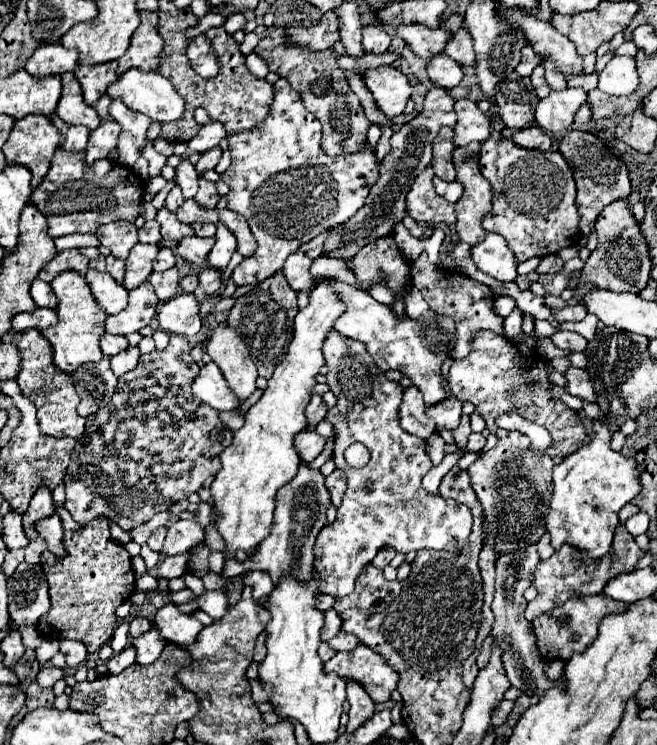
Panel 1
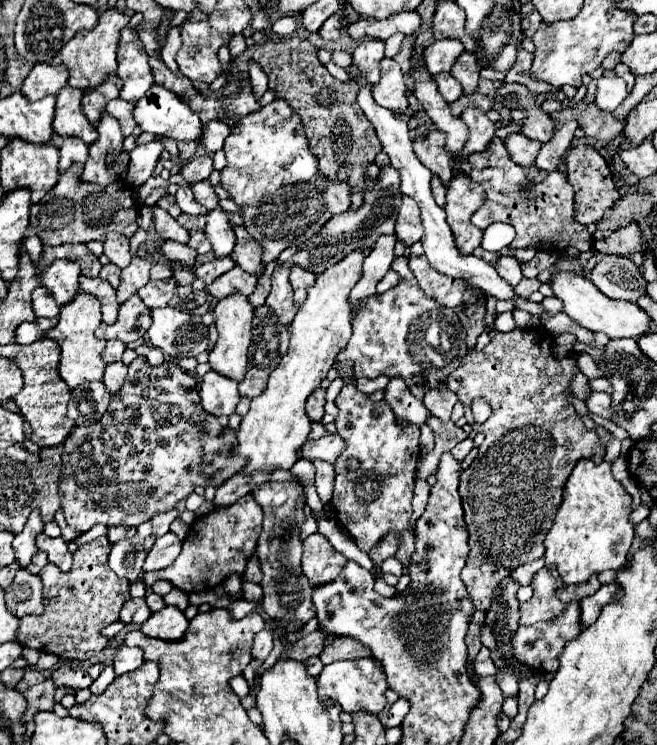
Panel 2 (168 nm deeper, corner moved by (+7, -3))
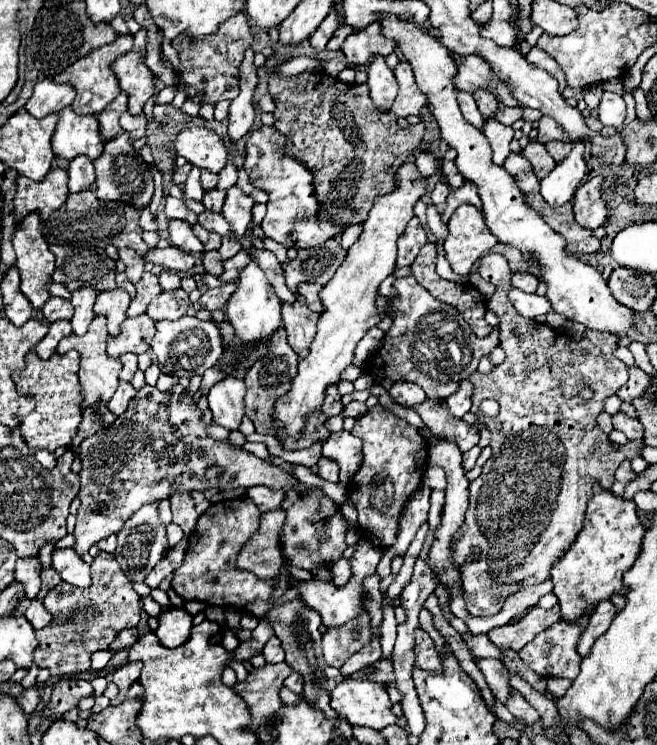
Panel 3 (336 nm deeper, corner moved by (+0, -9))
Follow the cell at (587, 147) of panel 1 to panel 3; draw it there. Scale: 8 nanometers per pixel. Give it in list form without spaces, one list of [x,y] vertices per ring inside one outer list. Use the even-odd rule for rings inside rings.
[[[593,177],[587,183],[583,183],[575,193],[575,221],[585,229],[601,227],[607,217],[607,205],[601,199],[601,183],[603,177]]]

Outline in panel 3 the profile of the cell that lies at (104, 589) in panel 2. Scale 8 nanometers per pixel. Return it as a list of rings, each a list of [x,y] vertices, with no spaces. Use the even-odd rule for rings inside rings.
[[[101,551],[91,565],[93,585],[77,589],[67,583],[59,583],[45,597],[45,607],[53,615],[53,621],[37,631],[39,649],[35,651],[35,665],[47,667],[53,677],[69,677],[91,669],[91,655],[107,649],[121,629],[137,627],[141,613],[141,597],[133,591],[133,583],[119,569],[113,553]]]

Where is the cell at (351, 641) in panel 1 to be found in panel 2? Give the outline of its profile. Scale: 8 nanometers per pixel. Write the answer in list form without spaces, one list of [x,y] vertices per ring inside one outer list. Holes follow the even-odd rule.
[[[338,635],[336,639],[332,639],[330,645],[324,647],[324,651],[320,653],[320,661],[324,665],[328,665],[332,661],[340,661],[340,659],[360,659],[360,657],[366,657],[366,655],[370,655],[370,651],[362,643],[358,643],[352,637]]]

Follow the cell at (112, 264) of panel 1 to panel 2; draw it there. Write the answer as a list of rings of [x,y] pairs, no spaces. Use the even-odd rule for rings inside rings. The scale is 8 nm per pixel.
[[[106,263],[106,265],[102,267],[102,271],[100,271],[100,277],[106,279],[106,281],[116,289],[118,283],[120,283],[120,269],[118,269],[116,265],[112,265],[112,263]]]

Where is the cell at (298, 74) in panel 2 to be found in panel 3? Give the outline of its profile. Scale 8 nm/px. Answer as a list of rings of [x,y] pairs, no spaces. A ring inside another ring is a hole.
[[[275,71],[273,75],[269,75],[269,95],[277,105],[275,127],[279,133],[287,137],[287,145],[283,151],[289,157],[307,165],[307,169],[313,173],[315,197],[321,203],[319,219],[323,221],[331,219],[339,223],[341,231],[345,231],[349,225],[363,223],[373,205],[373,199],[393,189],[393,179],[397,169],[405,163],[409,153],[421,143],[425,133],[423,123],[401,129],[393,113],[377,111],[369,97],[367,85],[347,85],[347,83],[341,83],[339,79],[329,77],[323,71],[315,71],[315,73],[305,71],[293,79],[283,79]]]

